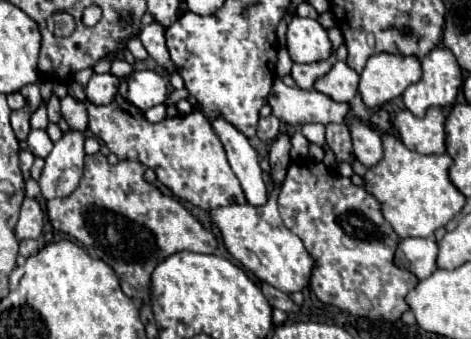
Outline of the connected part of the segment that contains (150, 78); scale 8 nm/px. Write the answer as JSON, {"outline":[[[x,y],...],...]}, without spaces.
{"outline":[[[153,70],[133,72],[127,78],[127,84],[129,84],[129,102],[143,112],[157,104],[163,104],[167,98],[165,80]]]}

